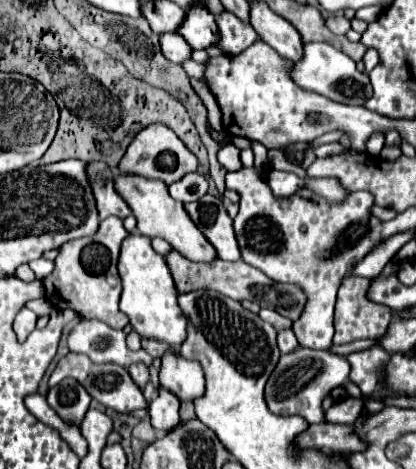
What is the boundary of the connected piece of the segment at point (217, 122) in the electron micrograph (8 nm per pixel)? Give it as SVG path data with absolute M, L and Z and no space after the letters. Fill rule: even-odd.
M190 79L190 81L196 93L198 93L202 101L204 101L204 105L206 105L206 109L208 109L208 119L211 126L216 131L222 132L227 138L231 138L231 135L229 133L226 133L226 131L224 131L223 129L222 114L219 109L219 106L216 100L214 99L214 97L208 91L208 89L204 87L204 83L202 83L200 80L197 79Z

